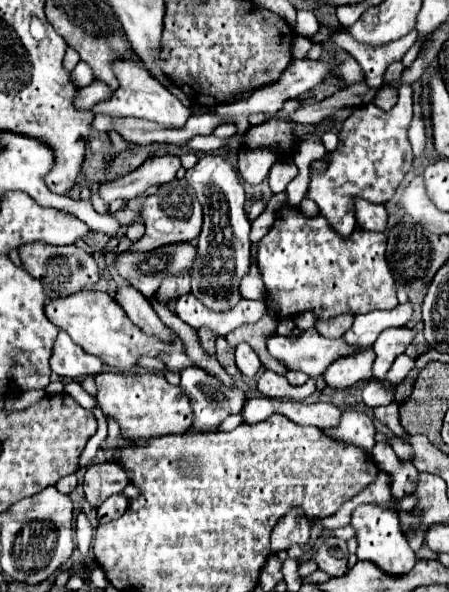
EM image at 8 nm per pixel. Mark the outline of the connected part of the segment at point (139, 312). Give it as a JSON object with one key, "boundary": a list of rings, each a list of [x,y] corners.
{"boundary":[[[120,285],[116,289],[116,301],[126,311],[126,315],[132,319],[132,323],[138,325],[144,333],[162,337],[164,341],[168,341],[172,337],[170,329],[166,325],[162,325],[158,315],[154,313],[152,303],[140,291],[136,291],[134,287]]]}

